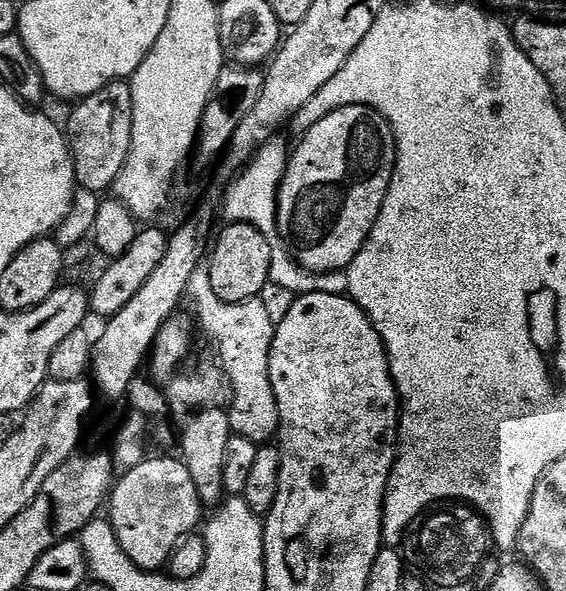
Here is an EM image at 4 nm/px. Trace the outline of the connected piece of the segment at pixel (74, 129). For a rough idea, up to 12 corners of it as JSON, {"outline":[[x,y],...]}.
{"outline":[[129,81],[75,101],[64,133],[81,189],[105,195],[132,144]]}

